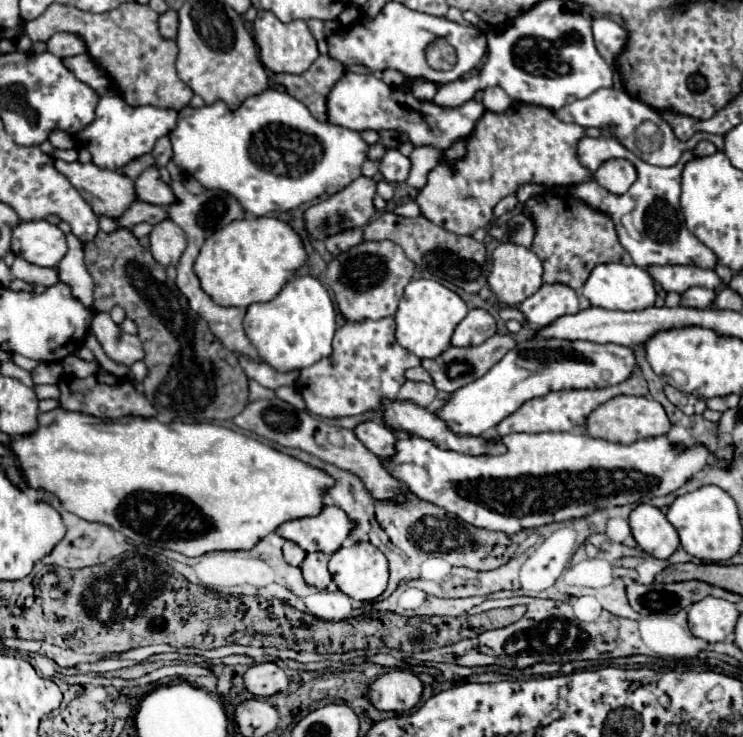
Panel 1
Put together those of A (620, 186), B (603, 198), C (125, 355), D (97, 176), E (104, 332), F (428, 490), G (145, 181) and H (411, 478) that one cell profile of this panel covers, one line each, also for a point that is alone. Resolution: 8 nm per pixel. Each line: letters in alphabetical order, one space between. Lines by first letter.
A
B
C E
D
F H
G

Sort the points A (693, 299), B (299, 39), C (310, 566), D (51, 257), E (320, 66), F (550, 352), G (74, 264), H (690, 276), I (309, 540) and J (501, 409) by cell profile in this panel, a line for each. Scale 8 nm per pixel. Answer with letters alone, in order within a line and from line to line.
A
B
C
D
E
F J
G
H
I

